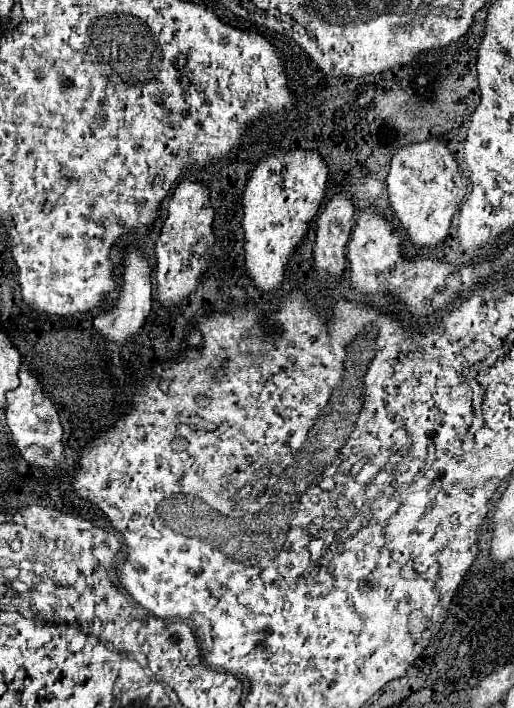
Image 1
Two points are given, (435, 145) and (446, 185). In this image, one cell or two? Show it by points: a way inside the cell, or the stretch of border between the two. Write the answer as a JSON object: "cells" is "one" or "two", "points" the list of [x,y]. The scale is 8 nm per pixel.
{"cells":"one","points":[[432,164]]}

